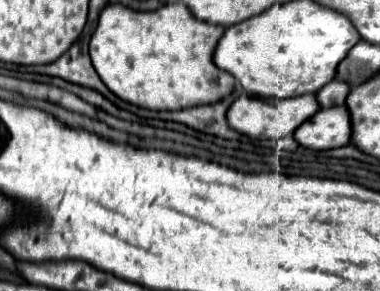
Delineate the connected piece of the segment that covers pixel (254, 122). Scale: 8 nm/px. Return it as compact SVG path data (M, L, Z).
M242 95L228 109L228 123L238 133L244 133L254 139L282 139L286 135L292 135L300 127L300 123L310 119L310 115L314 115L314 111L318 109L320 105L316 101L316 95L302 95L294 99L268 99L268 101Z

